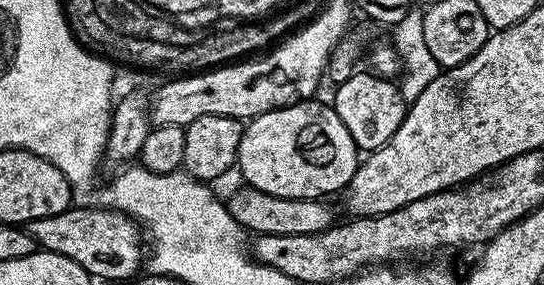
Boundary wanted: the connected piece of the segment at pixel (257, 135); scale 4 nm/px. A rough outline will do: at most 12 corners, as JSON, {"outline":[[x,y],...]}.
{"outline":[[332,104],[260,113],[235,169],[283,199],[340,194],[358,147]]}

